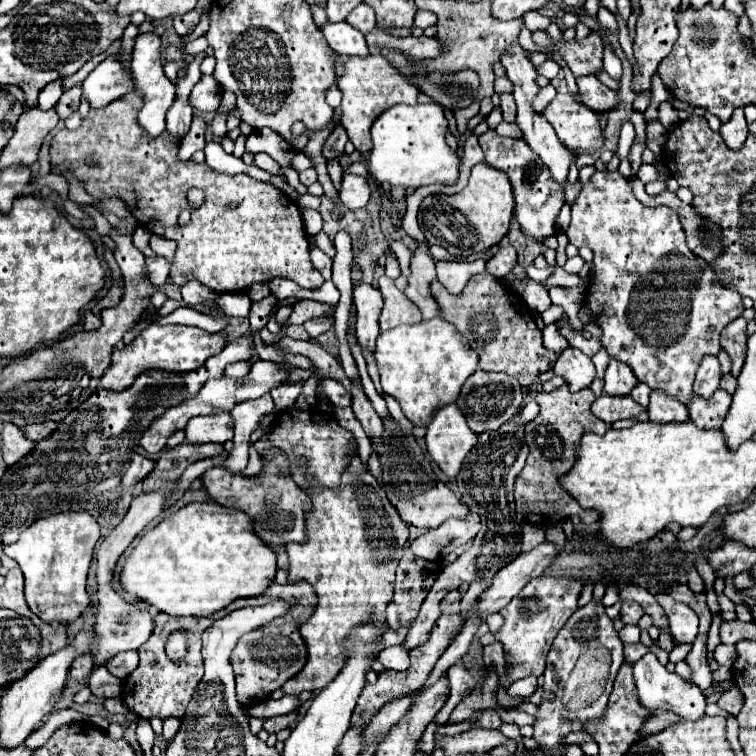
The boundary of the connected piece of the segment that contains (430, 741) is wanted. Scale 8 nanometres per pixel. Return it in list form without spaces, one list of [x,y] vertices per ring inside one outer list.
[[[430,721],[426,731],[424,731],[424,751],[428,751],[428,753],[432,753],[432,749],[434,749],[434,733],[438,727],[440,725],[436,721]]]

